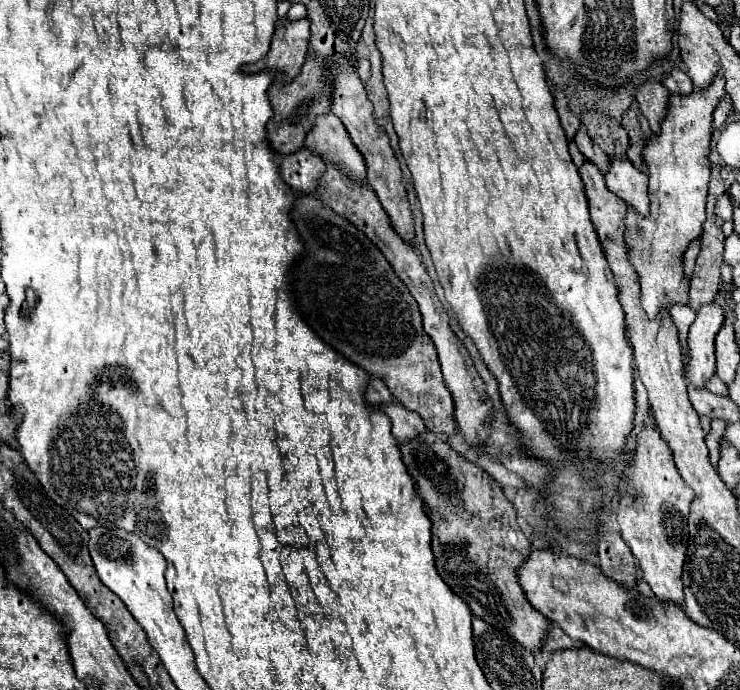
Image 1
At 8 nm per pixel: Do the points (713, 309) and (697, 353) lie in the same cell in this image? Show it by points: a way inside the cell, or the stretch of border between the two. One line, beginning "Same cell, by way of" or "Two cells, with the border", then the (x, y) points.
Same cell, by way of (703, 331)

